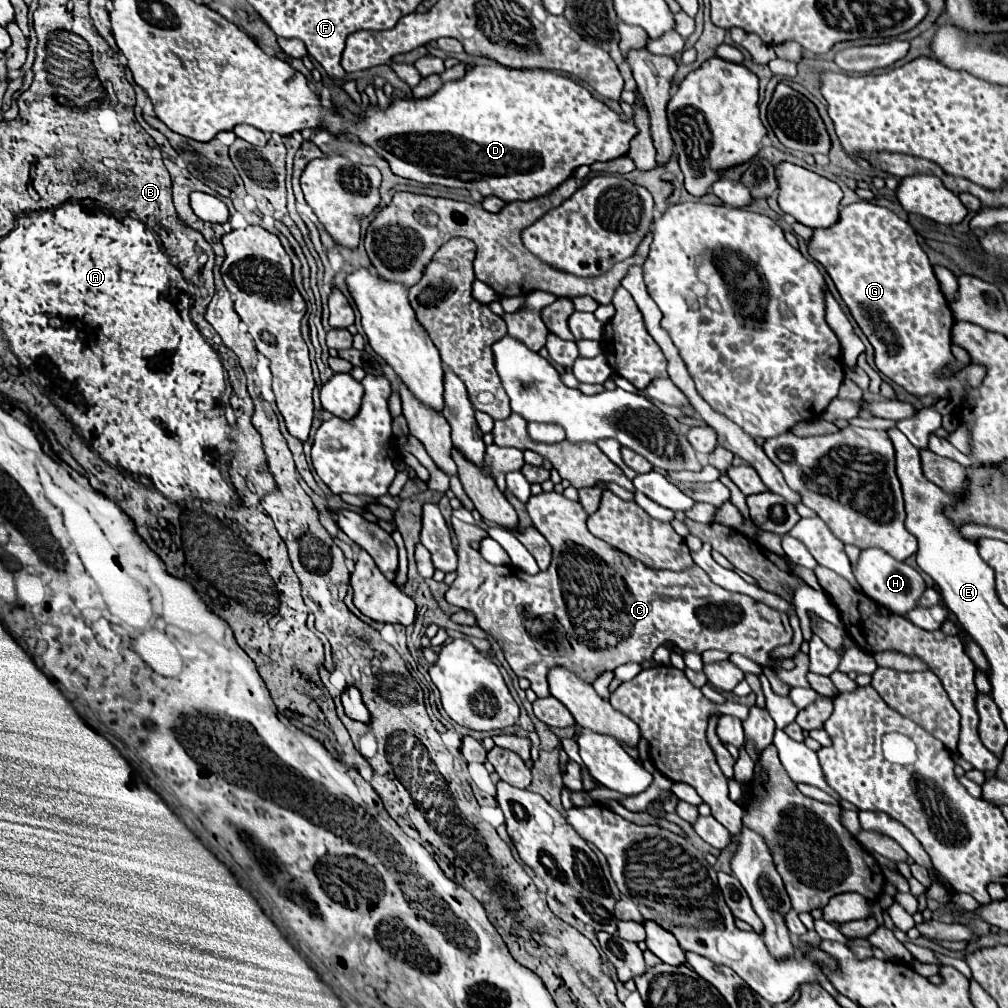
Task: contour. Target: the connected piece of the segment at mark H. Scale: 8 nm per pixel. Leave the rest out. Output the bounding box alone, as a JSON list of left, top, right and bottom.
[854,548,926,614]

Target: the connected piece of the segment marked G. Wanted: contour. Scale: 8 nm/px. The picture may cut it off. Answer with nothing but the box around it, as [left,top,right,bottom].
[808,200,986,400]

